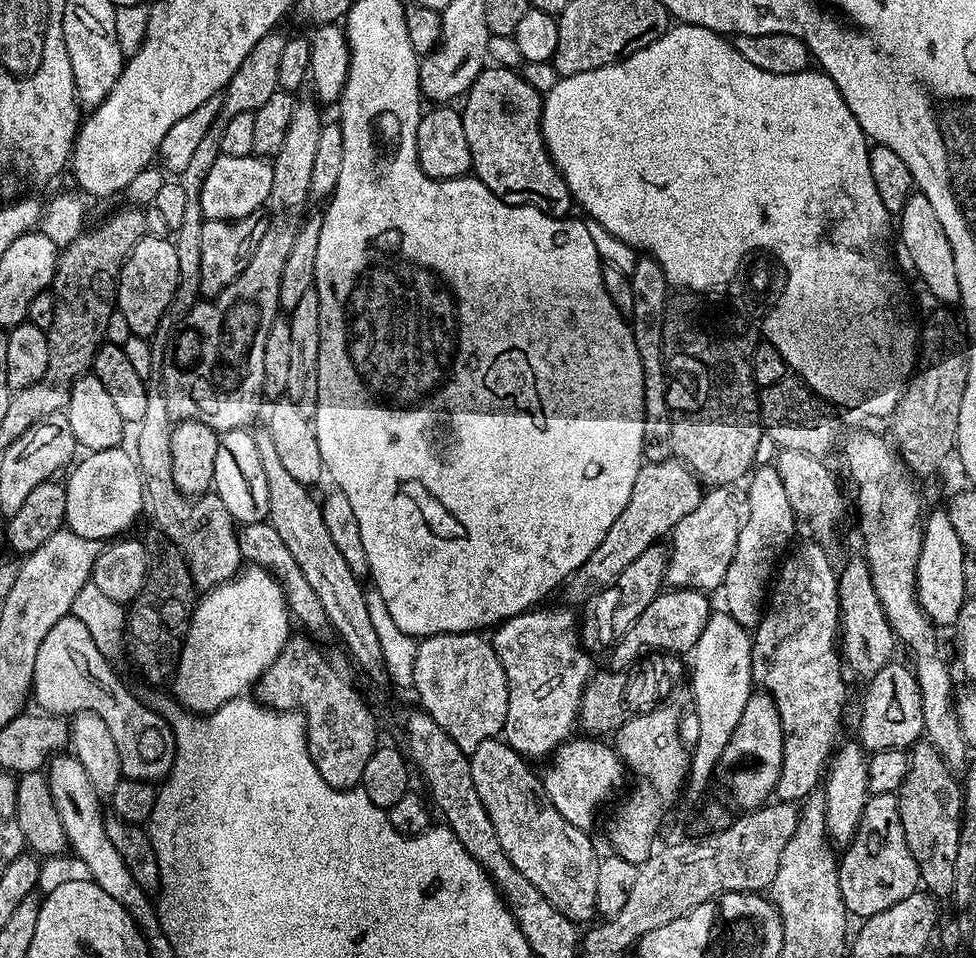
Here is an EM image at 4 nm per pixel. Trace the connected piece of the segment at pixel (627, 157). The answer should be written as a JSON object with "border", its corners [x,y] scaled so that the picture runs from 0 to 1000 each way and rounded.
{"border":[[[694,24],[692,27],[685,28],[684,32],[678,35],[678,40],[666,44],[666,48],[654,52],[648,58],[642,58],[640,63],[634,63],[632,67],[617,69],[613,73],[600,73],[596,77],[574,81],[571,88],[559,96],[556,106],[557,118],[553,124],[553,135],[557,141],[557,151],[561,154],[564,165],[570,170],[570,176],[577,182],[578,189],[582,191],[582,197],[587,210],[592,214],[592,217],[599,221],[597,224],[601,229],[611,230],[613,236],[621,236],[621,240],[625,240],[625,244],[629,244],[629,248],[637,248],[637,253],[641,253],[645,258],[655,261],[659,266],[670,268],[674,273],[674,278],[678,278],[678,286],[682,286],[685,297],[693,303],[712,302],[714,300],[712,297],[713,288],[750,290],[750,279],[753,278],[755,269],[760,269],[760,264],[763,261],[788,259],[789,261],[794,261],[794,263],[799,263],[799,267],[803,267],[803,276],[807,276],[807,285],[811,288],[811,292],[807,292],[807,305],[803,305],[803,313],[799,313],[799,322],[795,322],[795,326],[791,326],[791,334],[781,335],[782,354],[791,359],[793,365],[797,365],[797,370],[801,370],[801,374],[806,378],[808,385],[820,397],[827,401],[841,416],[847,418],[850,423],[860,424],[861,426],[862,424],[865,426],[886,426],[887,429],[894,430],[895,433],[903,434],[903,436],[909,436],[914,433],[916,424],[920,424],[920,415],[926,410],[926,403],[939,382],[941,375],[941,342],[939,347],[938,340],[934,339],[934,330],[930,327],[929,319],[926,318],[926,296],[922,293],[921,286],[914,281],[913,273],[910,272],[910,249],[913,246],[915,249],[916,246],[916,230],[908,219],[908,215],[904,215],[900,194],[895,194],[895,185],[891,183],[891,163],[889,161],[891,147],[886,142],[883,132],[879,132],[879,123],[875,123],[875,119],[871,119],[871,111],[867,111],[859,90],[850,80],[845,79],[843,74],[840,73],[829,73],[818,77],[789,77],[785,73],[777,73],[777,69],[772,69],[769,65],[764,65],[764,61],[760,61],[760,56],[756,56],[753,45],[745,37],[719,27]]]}

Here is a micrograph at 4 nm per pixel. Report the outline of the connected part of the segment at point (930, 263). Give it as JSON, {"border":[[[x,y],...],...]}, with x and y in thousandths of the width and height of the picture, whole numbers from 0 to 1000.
{"border":[[[941,198],[928,207],[928,215],[924,215],[920,222],[920,251],[921,246],[930,262],[930,271],[934,275],[935,282],[943,287],[952,307],[967,317],[978,318],[984,311],[984,300],[975,258],[969,248],[969,240],[965,240],[965,232],[961,232],[961,223],[957,220],[953,207],[949,207]]]}

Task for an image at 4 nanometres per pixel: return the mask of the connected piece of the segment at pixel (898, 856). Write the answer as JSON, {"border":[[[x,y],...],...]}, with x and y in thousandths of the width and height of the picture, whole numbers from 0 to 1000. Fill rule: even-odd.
{"border":[[[915,829],[890,830],[877,868],[864,889],[860,899],[861,928],[865,945],[874,957],[904,954],[904,950],[912,950],[916,942],[924,942],[924,937],[944,926],[941,902],[925,871],[921,837]]]}

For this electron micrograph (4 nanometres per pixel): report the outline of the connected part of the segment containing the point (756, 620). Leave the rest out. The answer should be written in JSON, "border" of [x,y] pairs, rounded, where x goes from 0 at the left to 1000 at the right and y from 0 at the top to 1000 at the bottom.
{"border":[[[793,486],[778,489],[774,490],[764,505],[766,541],[756,557],[756,570],[752,574],[748,595],[744,595],[744,603],[740,611],[742,626],[746,629],[743,630],[744,637],[767,658],[774,658],[779,651],[793,598],[805,573],[813,567],[811,558],[816,555],[816,547],[818,548],[817,540],[809,528],[809,520],[805,520],[805,509],[801,507],[797,491]]]}

